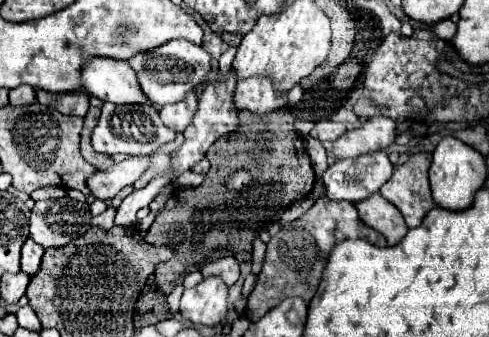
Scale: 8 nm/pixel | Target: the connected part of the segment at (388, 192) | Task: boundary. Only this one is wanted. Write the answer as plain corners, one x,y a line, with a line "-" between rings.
430,153
412,155
392,173
392,177
380,189
380,195
392,205
396,205
398,211
404,215
410,229
418,227
424,215
436,205
428,183
430,163

